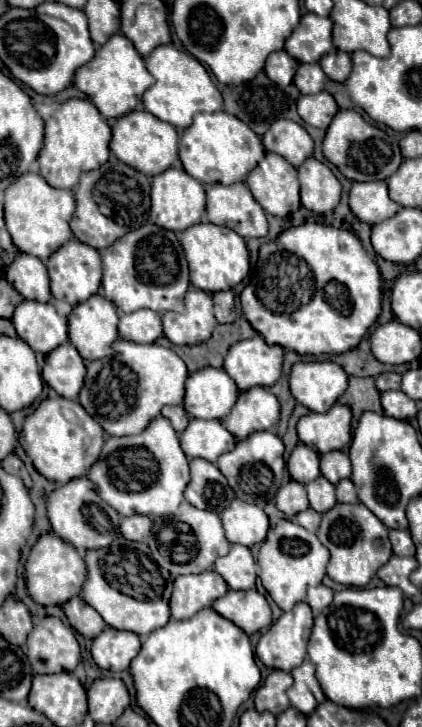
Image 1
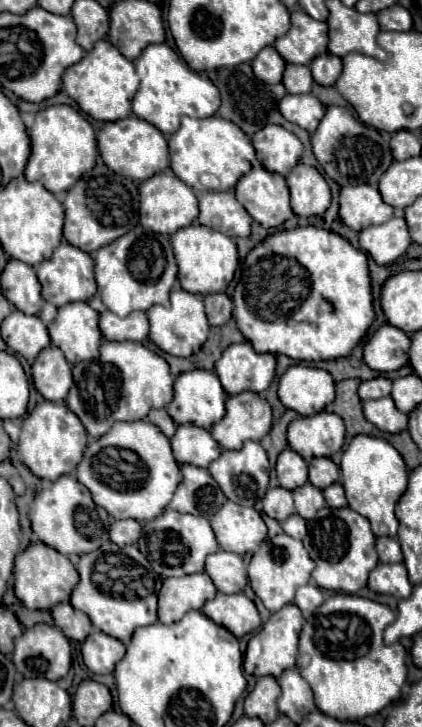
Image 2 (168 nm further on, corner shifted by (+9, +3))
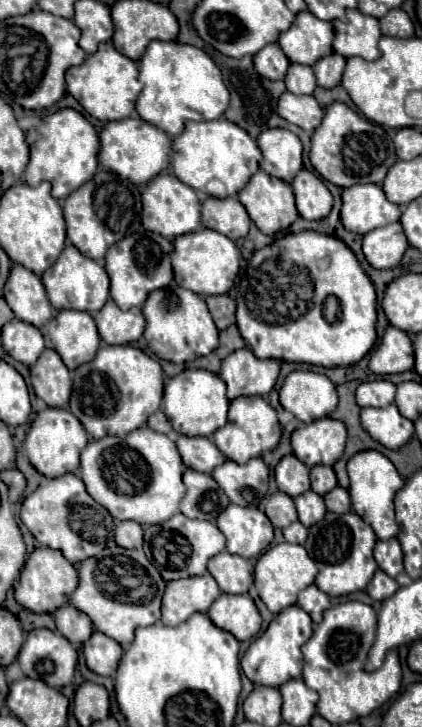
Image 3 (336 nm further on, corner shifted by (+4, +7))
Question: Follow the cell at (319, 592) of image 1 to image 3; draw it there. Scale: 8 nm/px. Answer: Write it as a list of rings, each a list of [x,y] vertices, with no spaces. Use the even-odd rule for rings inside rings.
[[[308,585],[306,589],[302,589],[298,593],[298,605],[310,615],[310,619],[314,623],[320,623],[322,611],[330,607],[330,597],[326,593],[322,593],[316,585]]]

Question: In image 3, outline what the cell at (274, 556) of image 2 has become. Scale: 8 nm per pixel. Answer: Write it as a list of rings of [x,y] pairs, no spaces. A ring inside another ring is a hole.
[[[278,543],[272,545],[264,551],[264,555],[256,561],[256,569],[254,569],[254,585],[256,591],[260,595],[260,599],[266,603],[266,607],[272,613],[280,613],[282,609],[286,609],[288,605],[296,603],[298,591],[302,591],[304,587],[314,583],[314,577],[318,573],[316,563],[308,557],[308,551],[304,549],[304,545],[294,545],[294,543]]]

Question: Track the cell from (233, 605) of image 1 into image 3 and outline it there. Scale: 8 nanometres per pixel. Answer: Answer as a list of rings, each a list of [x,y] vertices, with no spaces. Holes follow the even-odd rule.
[[[222,593],[212,607],[208,609],[208,617],[224,631],[230,631],[238,641],[252,639],[262,625],[262,617],[258,613],[256,603],[250,595],[228,595]]]

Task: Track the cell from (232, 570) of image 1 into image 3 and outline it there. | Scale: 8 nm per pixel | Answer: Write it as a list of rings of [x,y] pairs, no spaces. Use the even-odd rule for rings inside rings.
[[[228,551],[218,553],[208,561],[208,571],[216,579],[218,587],[224,593],[240,595],[248,593],[254,577],[254,565],[250,559],[244,559],[240,555],[232,555]]]

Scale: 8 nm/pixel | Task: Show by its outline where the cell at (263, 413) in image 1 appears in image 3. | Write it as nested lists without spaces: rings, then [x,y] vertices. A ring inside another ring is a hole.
[[[236,397],[230,401],[228,423],[212,435],[212,441],[216,441],[216,447],[228,459],[234,459],[236,463],[244,463],[276,447],[280,441],[280,435],[282,435],[282,427],[278,423],[276,411],[270,407],[266,397]]]

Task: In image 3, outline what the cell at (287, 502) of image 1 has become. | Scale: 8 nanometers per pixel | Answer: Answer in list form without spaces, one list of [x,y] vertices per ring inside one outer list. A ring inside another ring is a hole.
[[[276,491],[274,495],[270,495],[264,501],[264,513],[268,515],[268,519],[272,521],[274,527],[288,527],[292,521],[298,519],[298,511],[294,505],[294,499],[284,493],[284,491]]]

